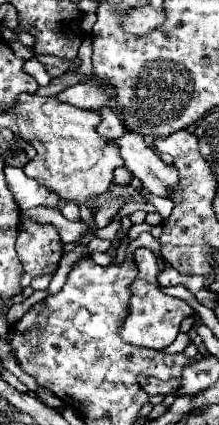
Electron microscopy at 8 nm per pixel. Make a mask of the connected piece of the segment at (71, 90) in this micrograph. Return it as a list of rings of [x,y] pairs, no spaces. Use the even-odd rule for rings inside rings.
[[[76,83],[76,85],[60,91],[56,95],[56,99],[76,105],[80,109],[100,109],[100,107],[108,105],[110,95],[108,95],[106,87],[100,87],[94,83]]]

